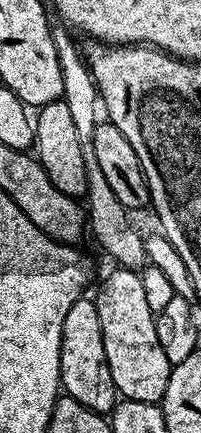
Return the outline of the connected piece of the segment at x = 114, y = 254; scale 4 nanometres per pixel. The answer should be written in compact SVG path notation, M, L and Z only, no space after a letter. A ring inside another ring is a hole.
M52 26L53 41L57 47L58 61L61 62L63 98L72 114L73 125L76 126L78 141L81 144L82 157L85 160L87 194L85 201L87 204L87 221L101 245L102 249L124 270L142 270L147 262L145 253L144 236L138 234L131 225L129 213L123 207L117 197L113 194L113 189L109 186L109 181L105 178L105 173L98 164L97 155L93 151L93 133L99 122L97 109L99 110L98 91L95 79L91 75L90 68L82 55L81 49L75 45L72 32L66 26Z

